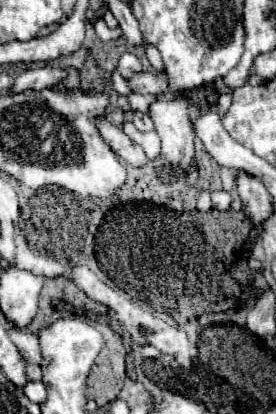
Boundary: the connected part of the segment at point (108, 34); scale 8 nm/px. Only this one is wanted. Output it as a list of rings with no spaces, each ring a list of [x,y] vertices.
[[[98,19],[96,23],[94,23],[94,29],[96,29],[96,35],[98,35],[98,39],[102,39],[102,41],[112,41],[112,39],[118,39],[118,37],[122,37],[122,31],[120,29],[108,29],[108,25],[102,21],[102,19]]]

